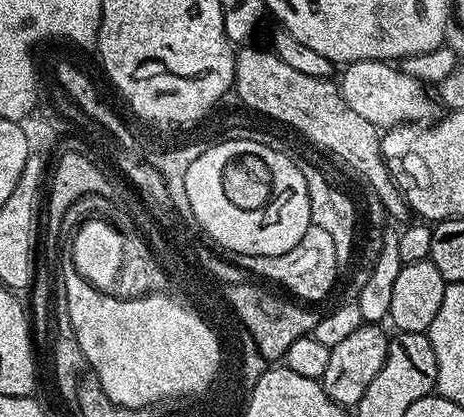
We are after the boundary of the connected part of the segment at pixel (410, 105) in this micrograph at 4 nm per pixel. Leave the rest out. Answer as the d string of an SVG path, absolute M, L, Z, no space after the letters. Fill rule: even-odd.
M355 60L346 65L342 72L344 74L340 75L339 85L345 102L377 129L386 130L407 123L424 123L436 115L426 85L420 80L410 78L400 67L388 61Z

